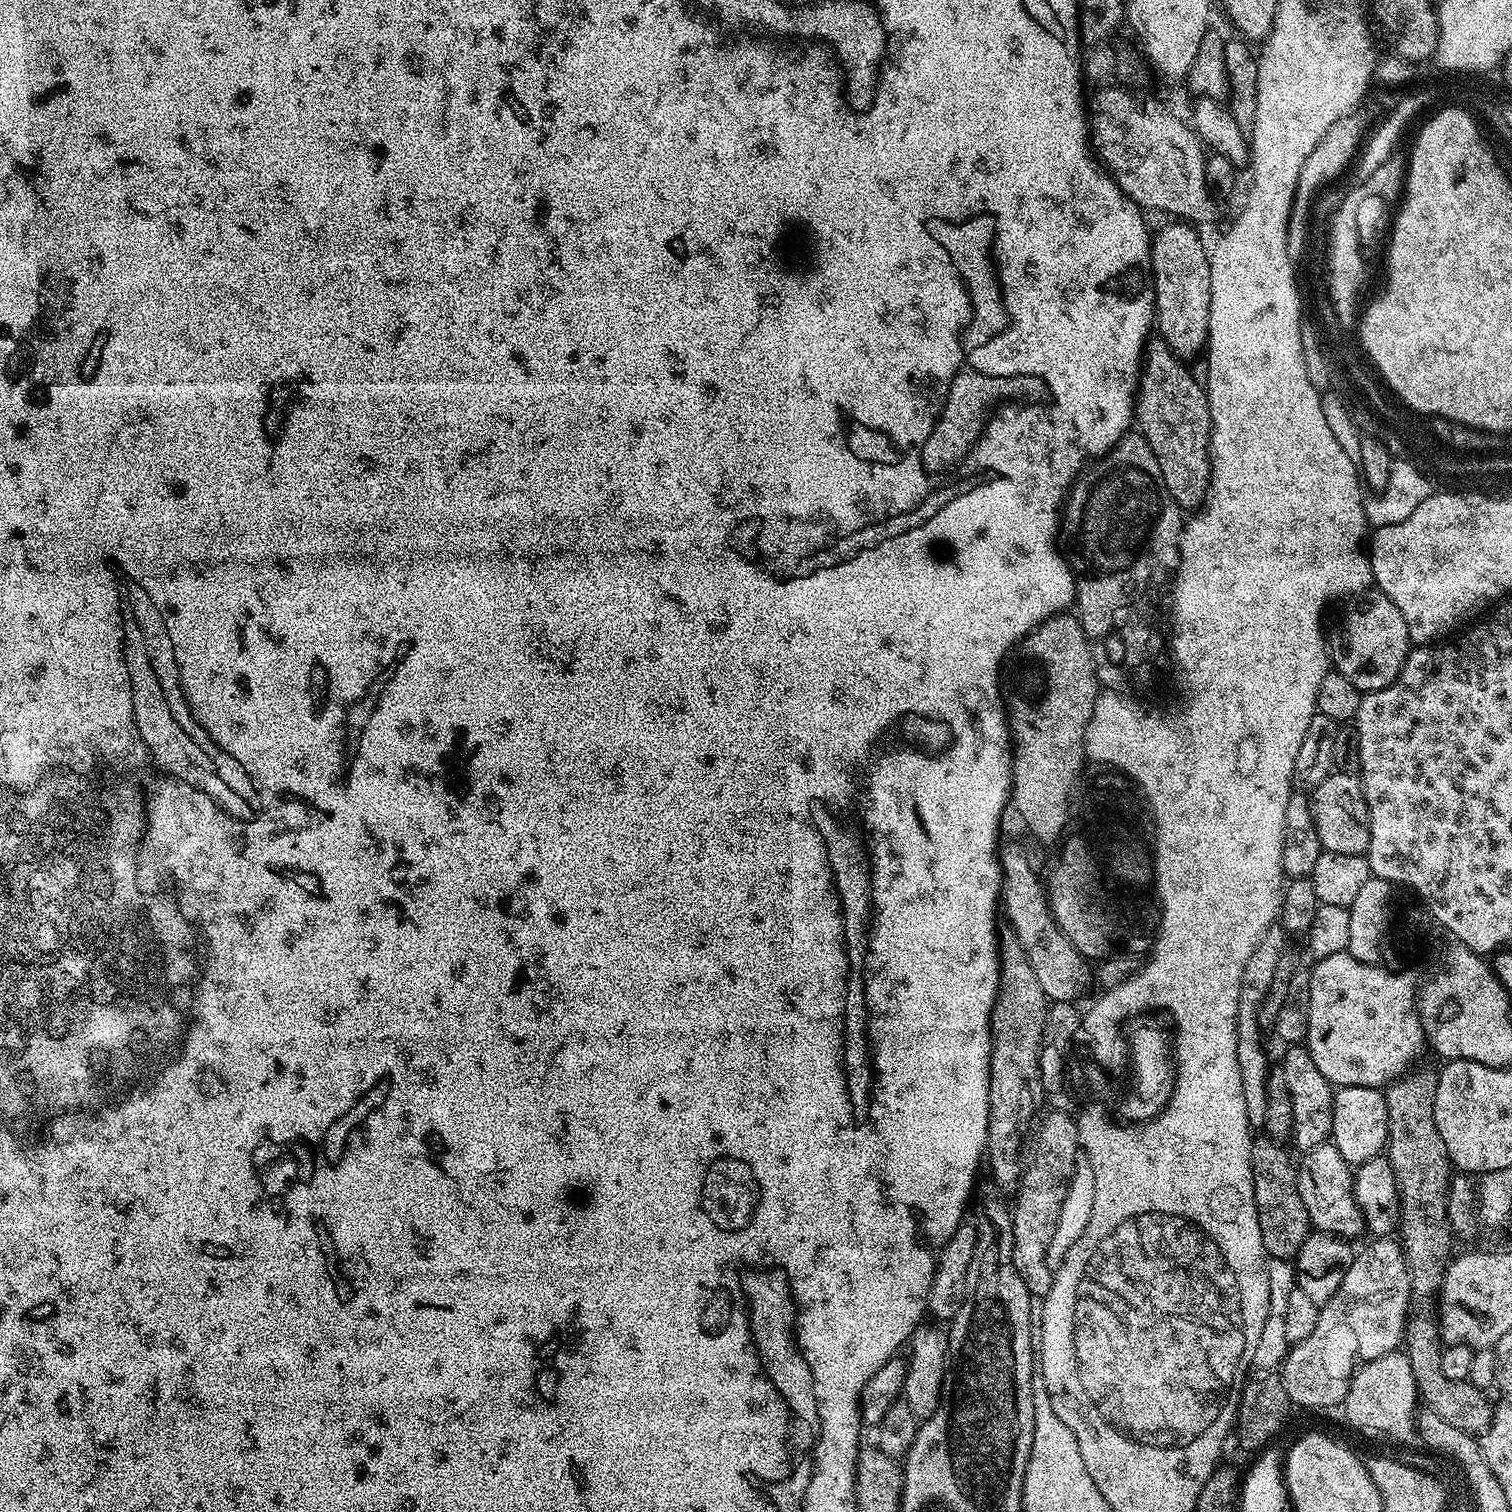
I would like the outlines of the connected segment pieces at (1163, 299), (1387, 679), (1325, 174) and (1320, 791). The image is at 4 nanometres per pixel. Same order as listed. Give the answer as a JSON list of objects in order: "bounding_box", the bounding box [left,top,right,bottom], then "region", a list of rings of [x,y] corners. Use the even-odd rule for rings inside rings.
[{"bounding_box":[1151,222,1210,362],"region":[[[1168,222],[1155,229],[1151,237],[1152,289],[1156,295],[1154,328],[1159,339],[1174,350],[1185,362],[1192,362],[1196,355],[1208,347],[1210,330],[1210,255],[1200,236],[1188,222]]]},{"bounding_box":[1330,590,1410,694],"region":[[[1369,590],[1355,601],[1340,628],[1340,641],[1331,649],[1330,660],[1335,671],[1340,672],[1362,694],[1382,690],[1398,678],[1410,651],[1408,623],[1402,618],[1402,610],[1379,590]]]},{"bounding_box":[1287,113,1366,261],"region":[[[1348,113],[1338,118],[1322,134],[1322,139],[1318,145],[1314,146],[1314,151],[1306,158],[1306,163],[1302,166],[1299,175],[1298,186],[1295,190],[1295,202],[1292,203],[1291,218],[1288,223],[1287,244],[1288,253],[1293,261],[1300,261],[1306,250],[1306,234],[1308,232],[1308,220],[1316,198],[1316,195],[1323,191],[1330,182],[1340,177],[1342,172],[1350,165],[1353,165],[1355,158],[1359,155],[1366,133],[1364,134],[1364,122],[1357,113]]]},{"bounding_box":[1310,770,1370,856],"region":[[[1332,770],[1310,793],[1312,817],[1323,851],[1334,854],[1363,856],[1370,846],[1370,818],[1364,797],[1364,787],[1356,772]]]}]

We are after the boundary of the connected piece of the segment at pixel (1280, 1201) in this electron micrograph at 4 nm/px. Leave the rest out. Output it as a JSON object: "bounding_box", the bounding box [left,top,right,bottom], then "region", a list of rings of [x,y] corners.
{"bounding_box":[1250,1134,1313,1261],"region":[[[1267,1134],[1257,1135],[1250,1150],[1250,1170],[1254,1178],[1254,1202],[1258,1210],[1258,1230],[1262,1230],[1262,1246],[1269,1257],[1291,1261],[1313,1227],[1306,1202],[1302,1202],[1302,1194],[1298,1194],[1297,1161],[1292,1161],[1293,1153],[1288,1153],[1284,1147],[1281,1141]]]}

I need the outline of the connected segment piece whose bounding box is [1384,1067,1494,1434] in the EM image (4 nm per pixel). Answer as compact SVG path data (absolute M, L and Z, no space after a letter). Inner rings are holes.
M1419 1068L1399 1076L1387 1085L1384 1092L1388 1111L1386 1155L1396 1175L1400 1195L1398 1243L1404 1249L1404 1261L1412 1279L1412 1298L1402 1348L1410 1358L1419 1399L1428 1403L1425 1404L1427 1411L1438 1414L1438 1418L1450 1422L1450 1426L1458 1430L1482 1434L1492 1421L1493 1401L1478 1394L1477 1388L1467 1380L1446 1378L1442 1370L1444 1348L1438 1319L1438 1297L1444 1269L1453 1255L1454 1235L1448 1224L1447 1198L1454 1169L1446 1154L1446 1142L1442 1142L1442 1134L1438 1134L1434 1122L1437 1069Z

